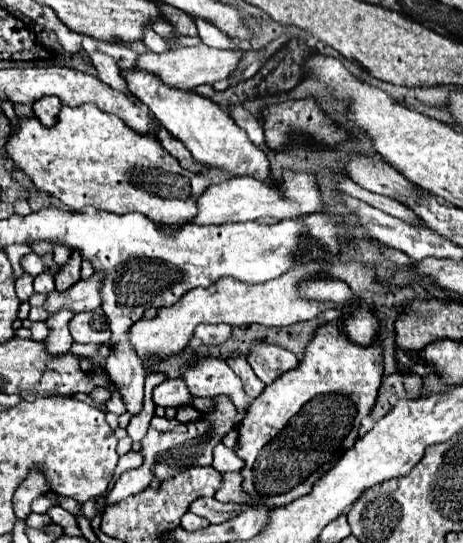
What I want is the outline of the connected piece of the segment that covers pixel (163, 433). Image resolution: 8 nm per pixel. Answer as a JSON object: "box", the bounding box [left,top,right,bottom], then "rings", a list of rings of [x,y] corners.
{"box":[80,396,238,520],"rings":[[[216,396],[214,400],[214,410],[212,412],[204,412],[202,418],[194,420],[194,422],[178,422],[176,418],[166,418],[166,416],[154,416],[150,420],[148,432],[146,436],[140,440],[142,448],[140,454],[144,458],[140,468],[134,470],[126,470],[116,484],[112,486],[112,490],[108,490],[104,494],[104,504],[102,508],[98,506],[98,496],[94,500],[88,500],[86,504],[80,504],[80,512],[82,516],[86,516],[88,520],[92,520],[96,514],[104,514],[104,510],[108,506],[114,506],[138,492],[144,492],[144,488],[150,486],[150,482],[156,478],[158,482],[168,480],[172,474],[176,472],[184,472],[186,468],[194,468],[194,466],[210,466],[212,464],[212,448],[216,448],[218,444],[222,444],[222,438],[226,436],[226,432],[234,430],[236,426],[236,416],[238,410],[234,408],[234,404],[230,404],[230,400],[226,400],[224,396]]]}

